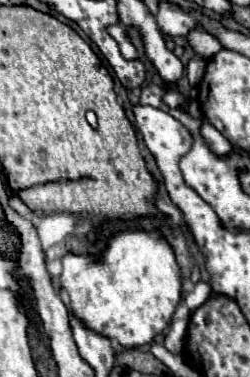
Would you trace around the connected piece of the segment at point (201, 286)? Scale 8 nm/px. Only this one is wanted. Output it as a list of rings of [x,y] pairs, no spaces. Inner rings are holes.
[[[199,281],[195,284],[194,289],[184,299],[189,309],[189,314],[193,313],[197,308],[203,305],[212,295],[213,290],[209,282]]]

